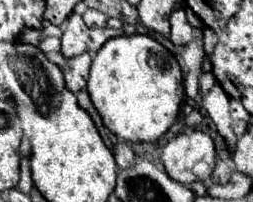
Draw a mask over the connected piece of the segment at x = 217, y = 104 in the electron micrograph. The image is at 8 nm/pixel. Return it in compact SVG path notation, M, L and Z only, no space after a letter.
M215 83L215 87L213 87L207 95L203 95L203 107L207 109L211 121L215 123L215 127L217 127L217 131L219 131L219 135L225 139L229 153L233 155L237 137L235 137L235 133L233 133L233 129L231 129L229 95L225 93L225 89L223 89L219 83Z

